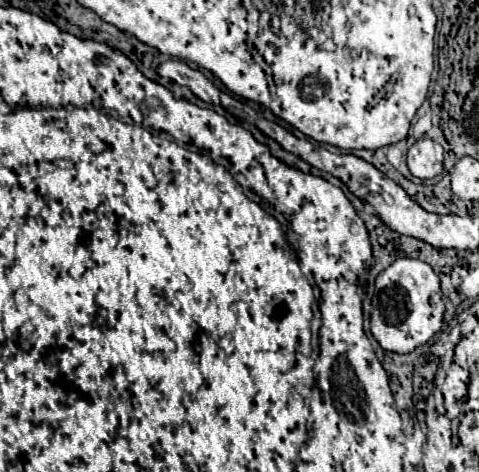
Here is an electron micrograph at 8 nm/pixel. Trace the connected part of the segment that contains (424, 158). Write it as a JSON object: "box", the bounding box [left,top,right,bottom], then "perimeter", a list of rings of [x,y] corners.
{"box":[407,138,443,178],"perimeter":[[[431,138],[417,140],[407,152],[407,166],[417,178],[435,178],[443,172],[443,148]]]}

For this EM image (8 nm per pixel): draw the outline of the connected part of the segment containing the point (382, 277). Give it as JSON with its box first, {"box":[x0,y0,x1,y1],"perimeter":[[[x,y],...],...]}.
{"box":[371,258,445,354],"perimeter":[[[397,258],[375,280],[375,298],[371,314],[371,334],[379,340],[383,350],[409,354],[417,346],[429,342],[433,334],[443,326],[445,296],[439,284],[439,276],[427,262],[413,258]]]}

